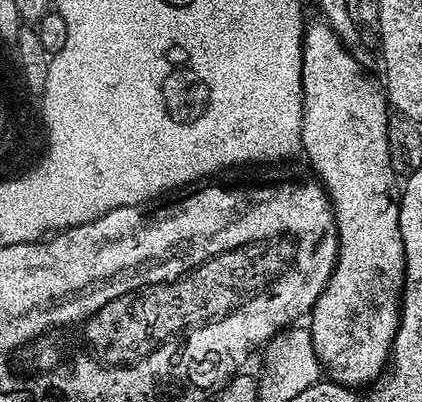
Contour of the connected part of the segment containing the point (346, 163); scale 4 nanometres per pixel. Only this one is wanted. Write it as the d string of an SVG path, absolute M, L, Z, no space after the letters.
M309 23L304 30L304 57L302 58L302 86L304 87L304 106L302 109L302 134L300 142L303 155L308 155L312 168L316 171L315 179L319 181L325 192L328 193L328 200L332 203L332 219L336 221L336 242L334 249L336 265L332 272L327 273L326 283L322 294L314 302L310 313L312 320L312 332L310 331L311 352L316 355L316 363L325 373L328 372L333 381L341 386L360 386L356 384L371 385L377 379L380 371L385 371L390 360L392 343L396 337L396 327L400 324L400 310L402 307L402 293L404 290L404 243L402 242L402 230L400 229L400 205L397 197L392 196L392 183L394 177L390 166L390 142L388 141L388 118L390 105L388 97L381 85L376 84L360 69L360 64L347 52L345 45L339 36L328 27L327 23Z

